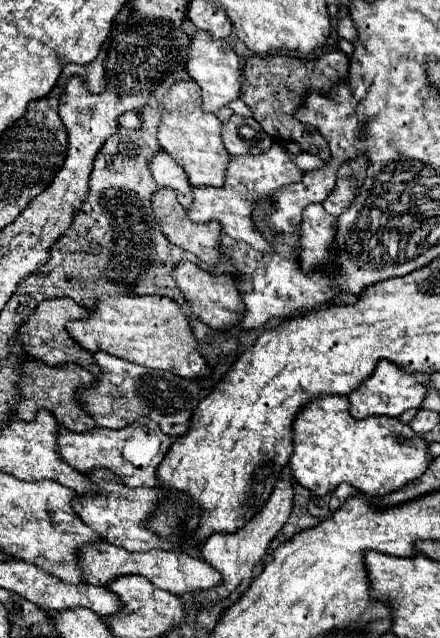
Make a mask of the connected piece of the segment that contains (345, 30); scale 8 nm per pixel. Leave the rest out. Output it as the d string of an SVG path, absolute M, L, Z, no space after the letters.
M343 17L343 21L337 23L337 33L339 33L339 37L349 39L349 41L355 41L357 39L357 33L355 33L355 27L353 27L351 17Z

